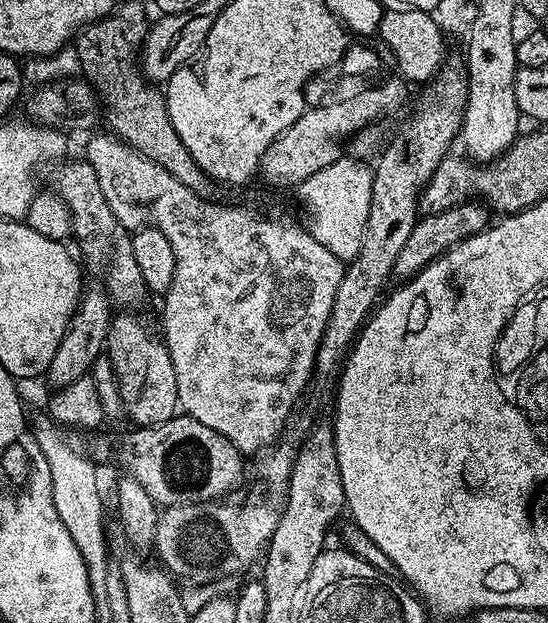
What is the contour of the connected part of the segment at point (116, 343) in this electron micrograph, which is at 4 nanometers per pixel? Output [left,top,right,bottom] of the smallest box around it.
[106,314,180,427]

